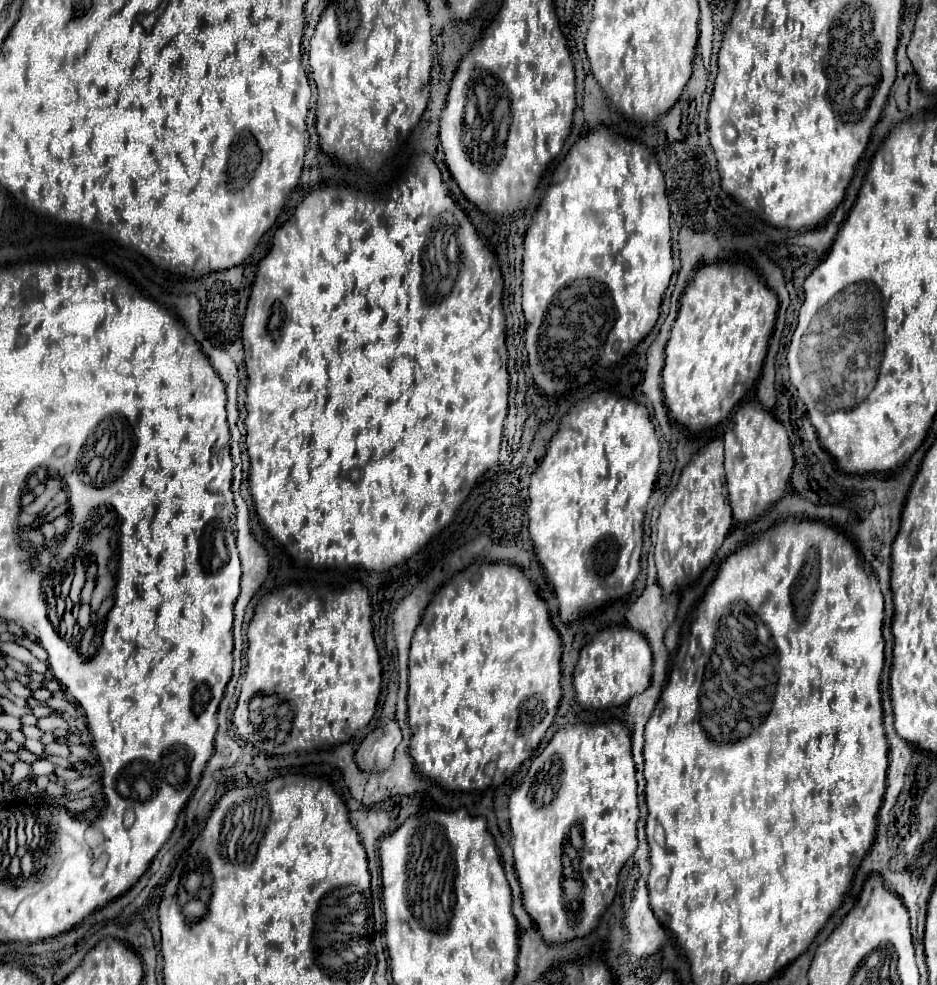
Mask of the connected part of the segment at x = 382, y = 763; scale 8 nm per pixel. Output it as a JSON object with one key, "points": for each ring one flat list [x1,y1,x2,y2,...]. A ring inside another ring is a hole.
{"points":[[386,720,370,736,364,738,356,752,356,764,362,772,384,772,394,760,394,750,402,734,396,720]]}

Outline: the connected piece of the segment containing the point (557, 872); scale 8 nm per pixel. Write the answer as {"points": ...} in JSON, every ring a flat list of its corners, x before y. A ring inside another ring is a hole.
{"points":[[612,720,602,726,590,726,590,724,576,724,566,726,554,734,550,744,542,750,540,756,532,760,532,766,524,778,524,782,514,790,510,796,510,830,512,830,512,850,514,850,514,868,518,874,518,882,522,888,522,904,528,916,534,920,538,932,546,936,546,942,550,944,562,944,576,938,588,936,592,930,596,930,602,914,608,910,608,906,614,900,618,874,626,860,636,850,636,822,638,822,638,802,636,802,636,768,632,760,632,744,630,744,630,730,626,724]]}

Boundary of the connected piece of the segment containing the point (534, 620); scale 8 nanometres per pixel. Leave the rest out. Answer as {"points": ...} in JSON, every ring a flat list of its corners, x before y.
{"points":[[474,562,468,566,464,572,456,574,454,580,444,584,434,600,428,604,422,622,418,624,414,638,412,638,412,648,410,648,410,676,408,676,408,724,412,730,412,740,410,740,410,756,414,758,416,766,424,776,430,780,438,782,440,786,452,790,452,792,472,792,472,790,486,790,490,786,504,784,520,766,524,760,528,760,534,750,540,746,546,730,550,728,558,702,562,698,560,690,560,654,562,654,562,644,558,632,550,624,548,608,546,602,536,594,536,586,524,576,522,568,516,564,486,564,486,562]]}

